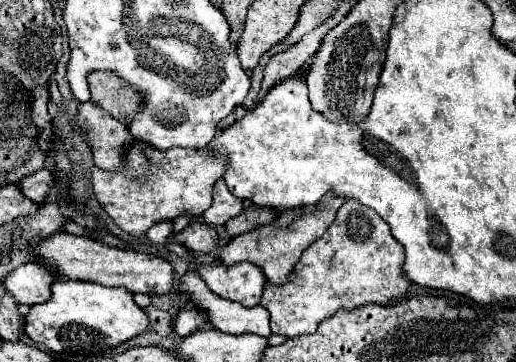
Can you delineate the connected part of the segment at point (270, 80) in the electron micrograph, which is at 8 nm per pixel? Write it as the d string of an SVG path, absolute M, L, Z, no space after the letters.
M330 17L324 25L316 27L316 29L310 31L308 35L304 35L298 45L294 45L292 49L284 51L284 53L278 53L278 55L274 55L274 57L270 59L268 67L264 69L264 83L262 83L262 89L260 89L260 93L258 93L258 95L260 95L260 101L264 99L264 95L266 95L276 83L280 83L280 81L292 77L294 73L298 73L298 71L306 65L306 61L312 57L312 53L316 53L316 49L318 49L322 37L326 35L326 31L330 31L334 25L336 25L336 23L334 23L332 17Z

